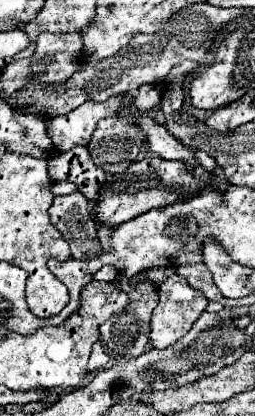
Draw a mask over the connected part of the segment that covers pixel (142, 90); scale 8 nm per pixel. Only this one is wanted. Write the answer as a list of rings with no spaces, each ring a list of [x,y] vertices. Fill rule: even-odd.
[[[159,83],[159,85],[141,85],[137,89],[137,95],[133,97],[135,109],[145,111],[145,113],[155,109],[161,101],[161,93],[163,93],[163,83]]]

